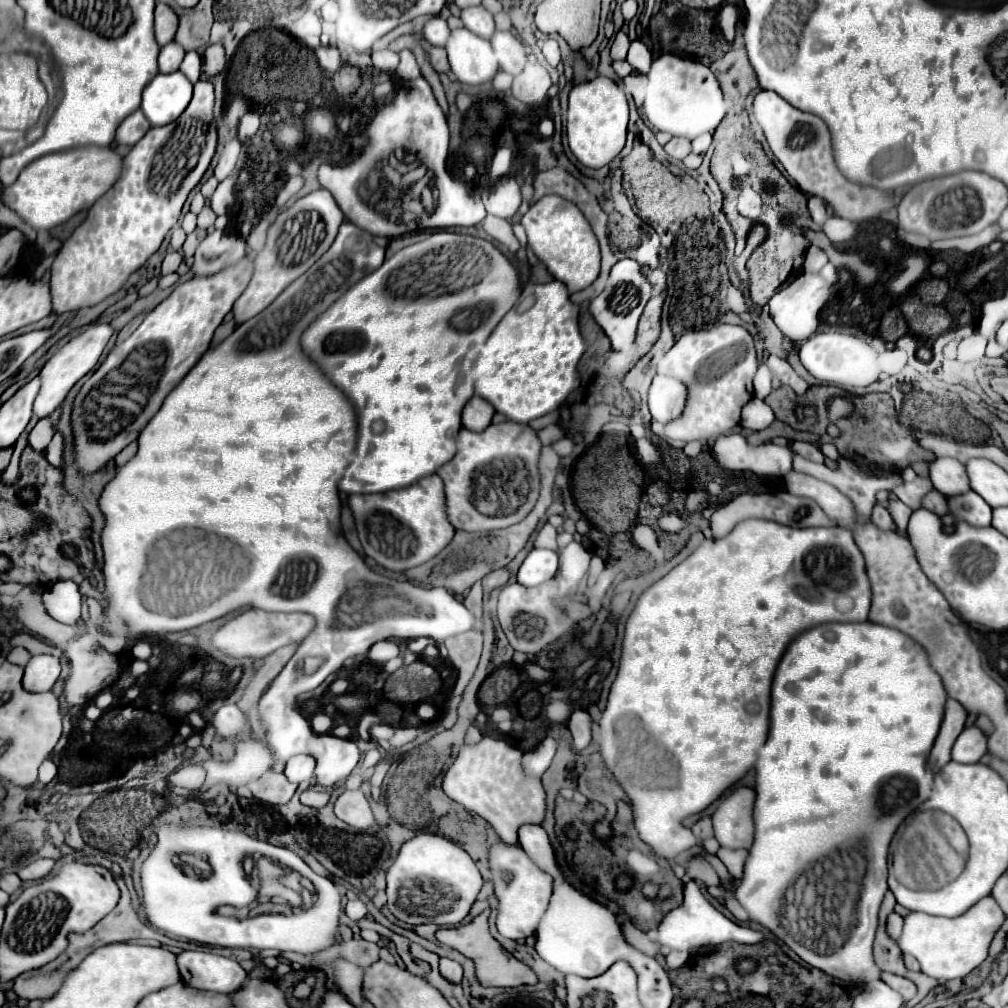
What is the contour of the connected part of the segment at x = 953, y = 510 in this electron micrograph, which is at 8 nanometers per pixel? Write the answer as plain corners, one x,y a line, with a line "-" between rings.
975,491
947,497
947,507
949,515
953,515
957,521
965,521
973,527
991,525
991,507

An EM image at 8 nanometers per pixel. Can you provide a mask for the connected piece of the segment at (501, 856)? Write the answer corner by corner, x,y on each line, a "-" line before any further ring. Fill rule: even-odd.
493,843
487,849
493,893
497,897
497,931
507,939
525,939
535,933
553,893
553,877
539,869
519,845

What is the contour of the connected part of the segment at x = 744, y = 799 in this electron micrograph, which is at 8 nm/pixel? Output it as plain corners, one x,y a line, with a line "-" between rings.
739,787
719,801
719,807
711,815
713,833
721,847
749,849
753,841
753,789

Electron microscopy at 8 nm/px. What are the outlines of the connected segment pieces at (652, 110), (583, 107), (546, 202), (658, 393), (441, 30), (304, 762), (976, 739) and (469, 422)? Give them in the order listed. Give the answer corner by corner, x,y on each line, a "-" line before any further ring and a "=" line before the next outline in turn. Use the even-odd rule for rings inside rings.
661,55
653,61
645,91
645,115
655,131
665,131
675,137
695,139
701,133
713,133
727,113
723,93
711,69
699,61
689,61
677,55
=
595,77
593,81
579,83
569,93
567,111
567,141
573,155
591,169
601,169
611,163
625,147
629,123
629,103
623,89
609,77
=
545,195
529,207
529,211
521,217
521,225
525,227
527,243
537,259
555,279
561,279
567,285
569,293
577,293
597,279
601,261
599,243
593,235
591,225
581,215
575,203
569,203
559,195
=
657,375
649,389
649,409
655,421
667,423
681,415
685,403
685,385
671,377
=
431,17
425,27
423,27
423,37
431,43
431,45
437,45
437,47
445,47
445,41
449,37
449,27
447,27
447,21
441,19
441,17
=
295,755
291,761
287,761
285,767
285,777
293,783
301,783
301,781
309,781
313,777
313,765
315,759
309,755
=
967,727
957,737
951,749
951,761
957,763
975,763
987,751
987,737
977,727
=
471,397
463,409
463,415
461,415
461,423
465,429
469,431
481,431
485,427
489,427
491,423
491,417
493,417
493,407
481,399
481,397

